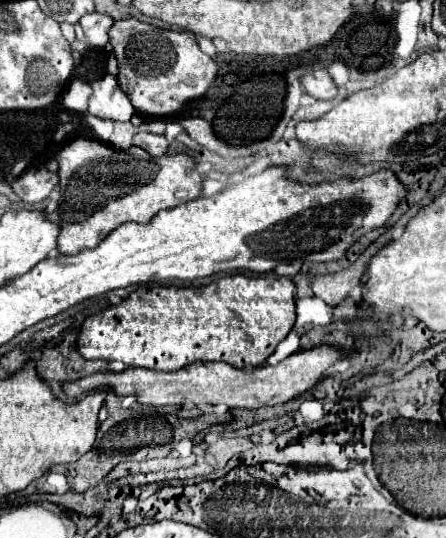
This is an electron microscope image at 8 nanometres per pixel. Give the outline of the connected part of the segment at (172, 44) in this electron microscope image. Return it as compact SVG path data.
M124 19L112 25L110 45L120 67L118 85L126 91L136 111L146 117L176 113L186 101L204 95L218 73L216 61L200 51L194 33L166 31L138 19Z

